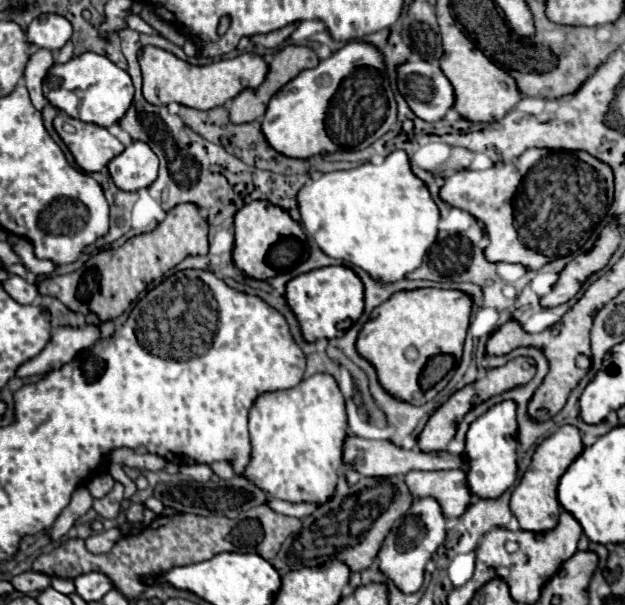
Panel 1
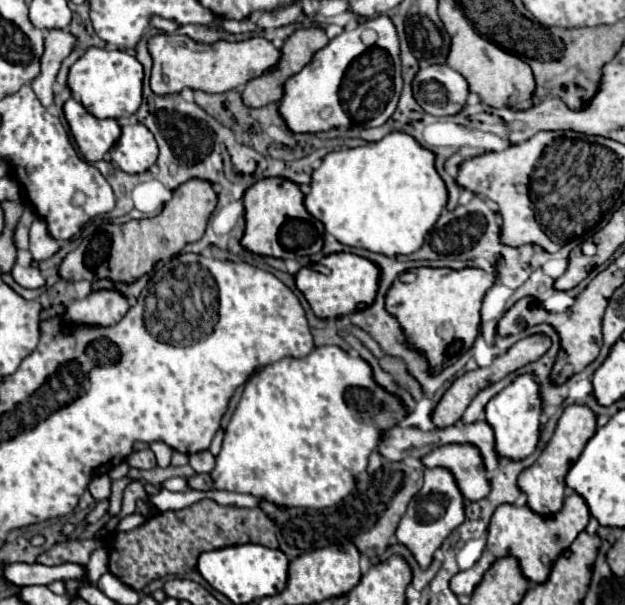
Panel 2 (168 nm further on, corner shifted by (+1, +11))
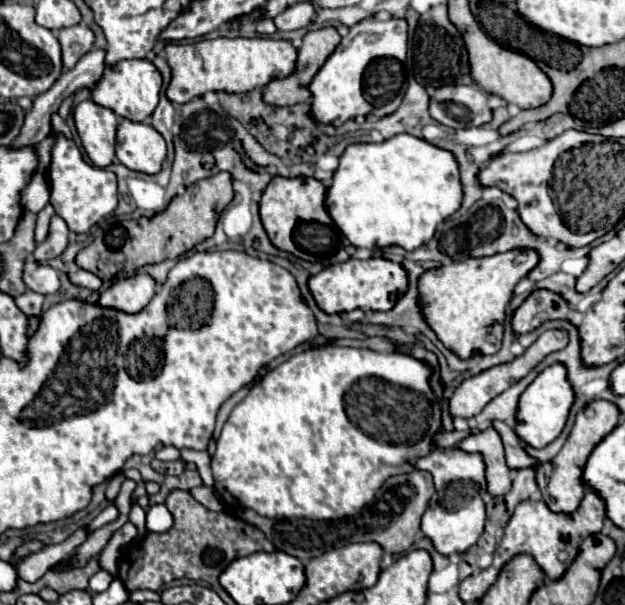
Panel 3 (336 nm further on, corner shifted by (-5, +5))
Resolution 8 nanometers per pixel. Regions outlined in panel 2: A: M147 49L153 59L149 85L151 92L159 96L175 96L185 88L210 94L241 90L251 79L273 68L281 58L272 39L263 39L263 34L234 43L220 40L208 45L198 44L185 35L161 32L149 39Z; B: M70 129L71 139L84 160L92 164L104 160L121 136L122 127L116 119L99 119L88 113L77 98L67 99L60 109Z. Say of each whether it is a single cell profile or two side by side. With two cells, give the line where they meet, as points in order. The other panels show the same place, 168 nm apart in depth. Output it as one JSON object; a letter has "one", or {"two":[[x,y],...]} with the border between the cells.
{"A":"one","B":"one"}

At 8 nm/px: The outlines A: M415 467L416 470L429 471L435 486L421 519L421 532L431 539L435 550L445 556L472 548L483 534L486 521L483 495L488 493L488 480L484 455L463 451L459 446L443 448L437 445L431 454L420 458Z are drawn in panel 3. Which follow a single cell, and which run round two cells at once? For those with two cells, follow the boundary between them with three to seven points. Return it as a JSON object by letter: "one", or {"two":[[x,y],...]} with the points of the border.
{"A":"one"}

